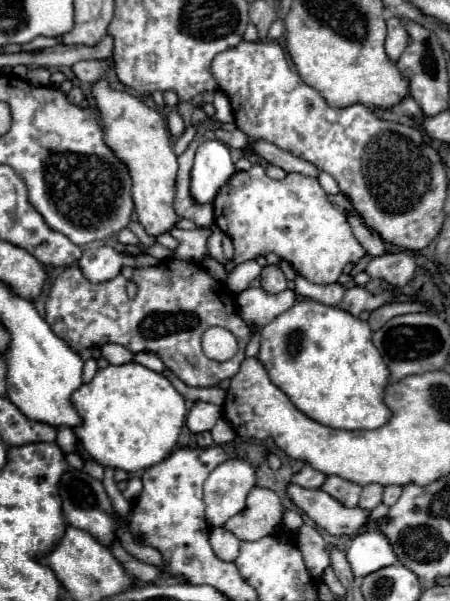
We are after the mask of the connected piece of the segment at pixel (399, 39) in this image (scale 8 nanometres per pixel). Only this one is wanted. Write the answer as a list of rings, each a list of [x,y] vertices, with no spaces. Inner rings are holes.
[[[388,18],[386,20],[388,24],[388,34],[386,34],[386,54],[390,56],[392,62],[396,62],[404,48],[408,46],[408,32],[406,32],[406,26],[404,26],[404,20],[402,18]]]

